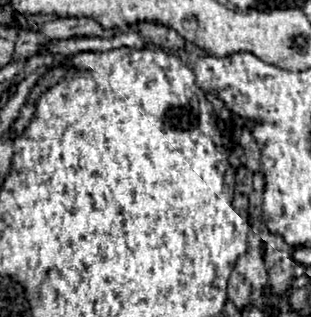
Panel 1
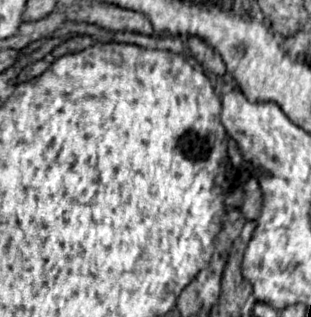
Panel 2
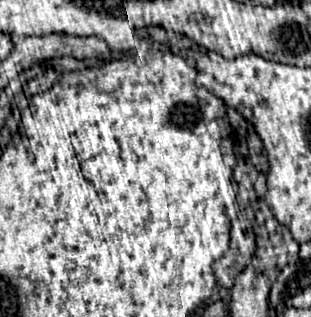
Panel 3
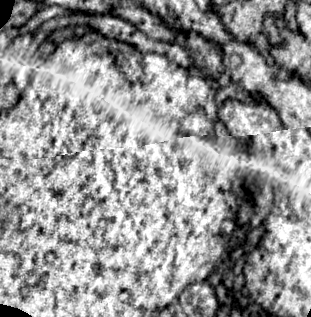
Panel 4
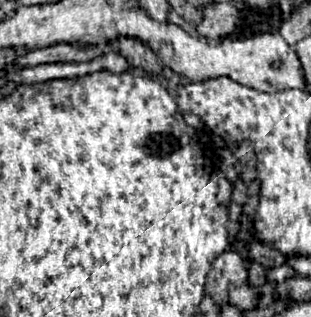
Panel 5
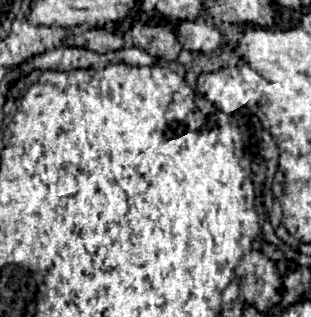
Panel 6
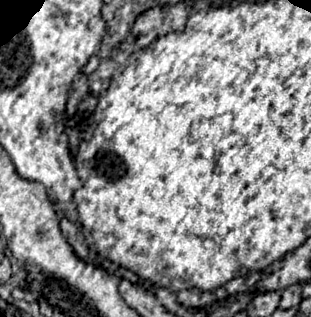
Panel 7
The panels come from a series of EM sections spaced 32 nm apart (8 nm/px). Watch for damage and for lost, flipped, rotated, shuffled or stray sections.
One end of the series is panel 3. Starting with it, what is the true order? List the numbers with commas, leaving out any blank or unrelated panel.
3, 7, 2, 1, 5, 4, 6

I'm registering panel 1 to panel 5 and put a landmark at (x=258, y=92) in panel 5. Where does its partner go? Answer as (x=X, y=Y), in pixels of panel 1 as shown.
(x=280, y=71)

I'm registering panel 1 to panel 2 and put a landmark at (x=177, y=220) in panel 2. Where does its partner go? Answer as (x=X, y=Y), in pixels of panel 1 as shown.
(x=208, y=210)

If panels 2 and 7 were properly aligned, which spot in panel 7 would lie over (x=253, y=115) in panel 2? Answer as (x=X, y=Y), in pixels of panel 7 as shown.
(x=43, y=173)

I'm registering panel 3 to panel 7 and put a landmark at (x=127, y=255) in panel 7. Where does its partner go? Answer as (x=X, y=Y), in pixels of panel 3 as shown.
(x=119, y=74)

